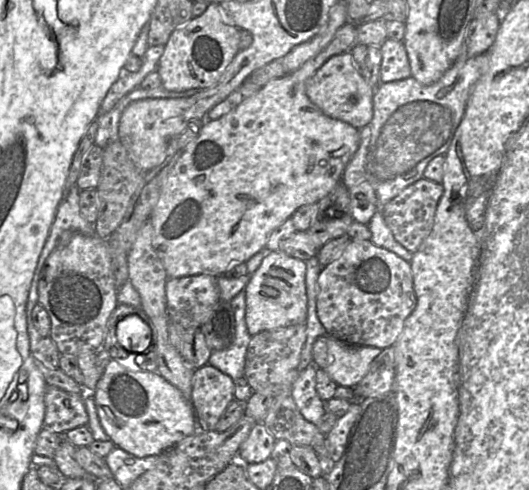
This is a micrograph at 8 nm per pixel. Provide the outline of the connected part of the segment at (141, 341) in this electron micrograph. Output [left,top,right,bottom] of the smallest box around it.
[116,314,152,353]

